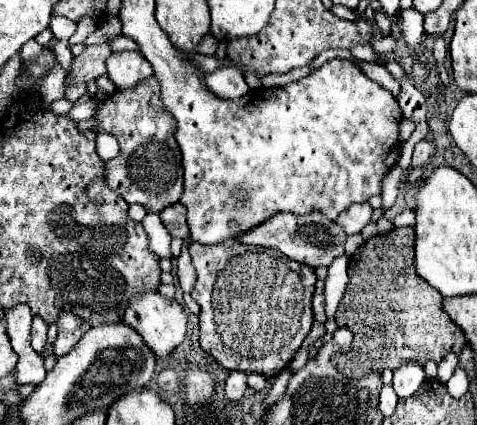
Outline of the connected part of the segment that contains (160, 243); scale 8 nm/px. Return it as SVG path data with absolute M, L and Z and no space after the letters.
M148 213L144 219L142 219L142 227L148 235L148 245L150 245L150 251L154 251L154 255L158 255L160 259L162 257L172 257L170 253L170 233L166 231L166 227L162 225L158 213Z

